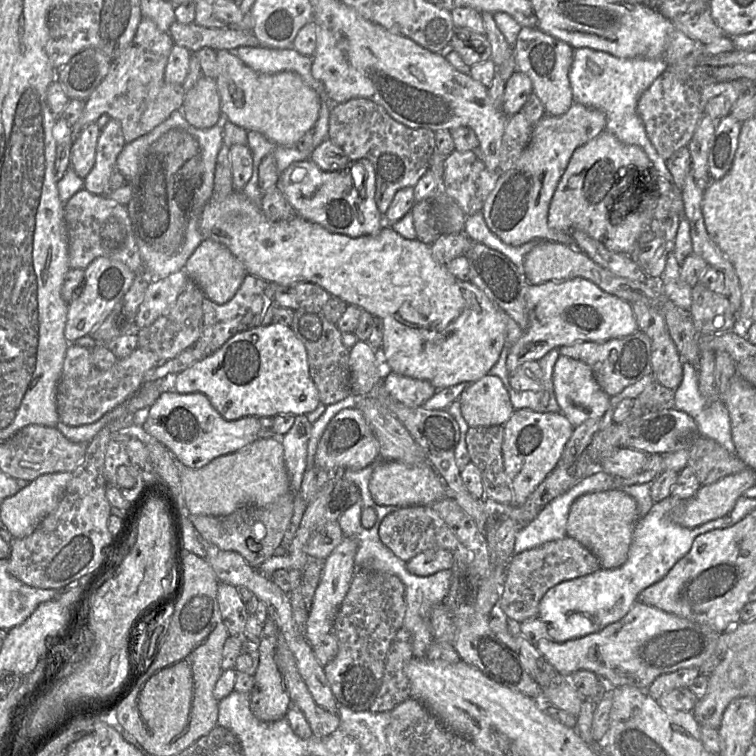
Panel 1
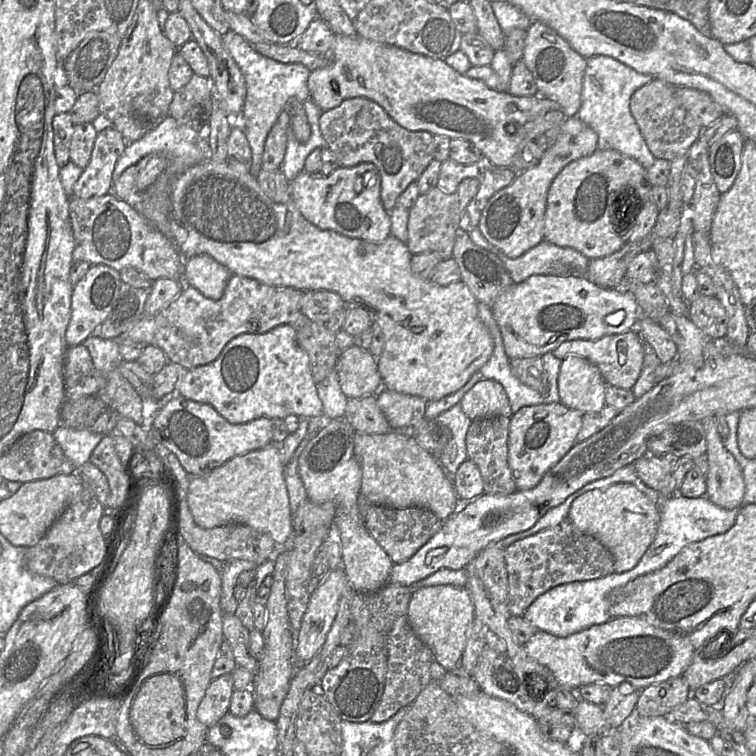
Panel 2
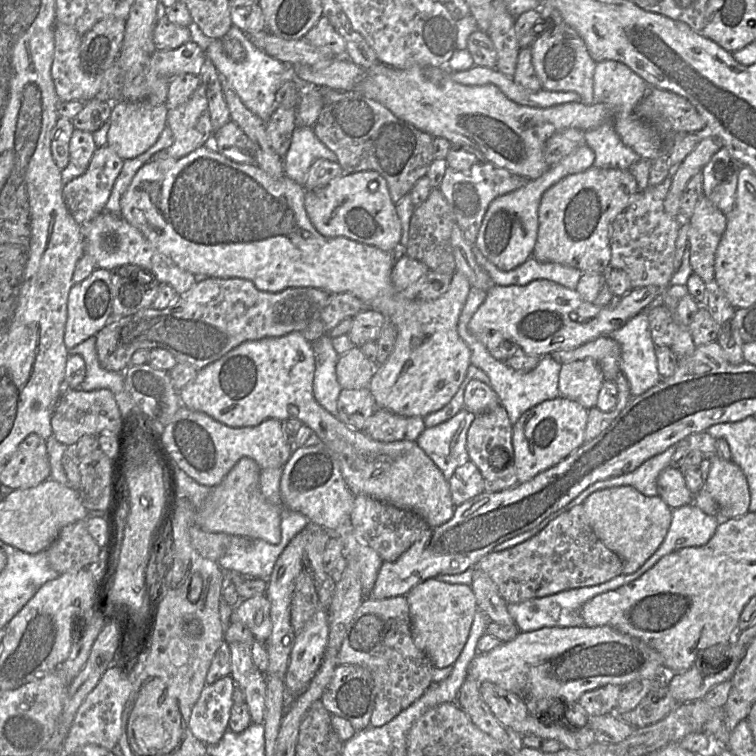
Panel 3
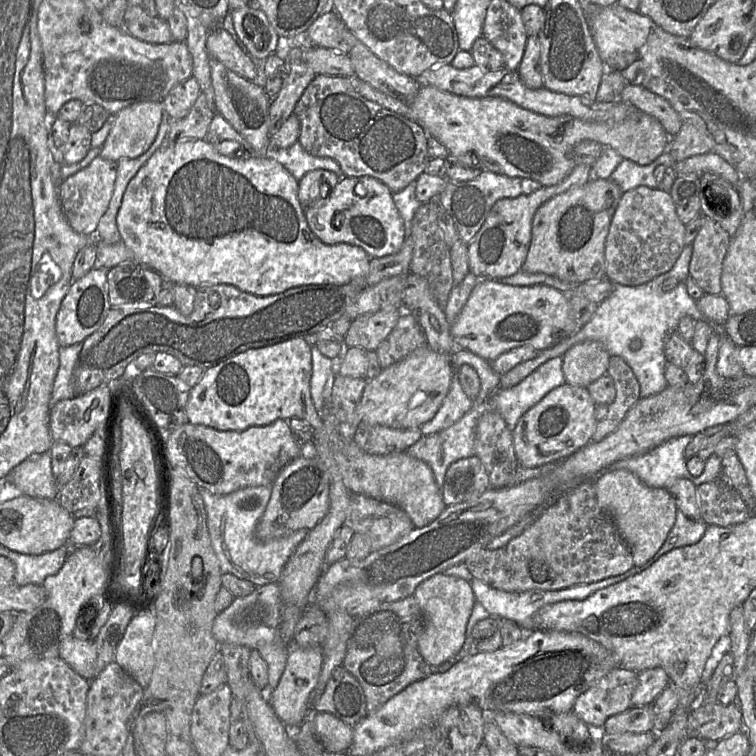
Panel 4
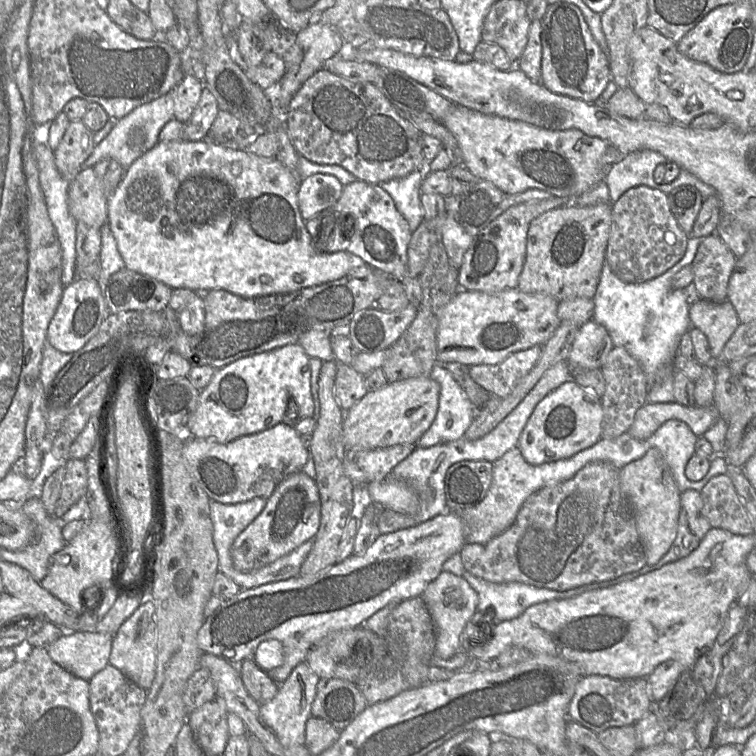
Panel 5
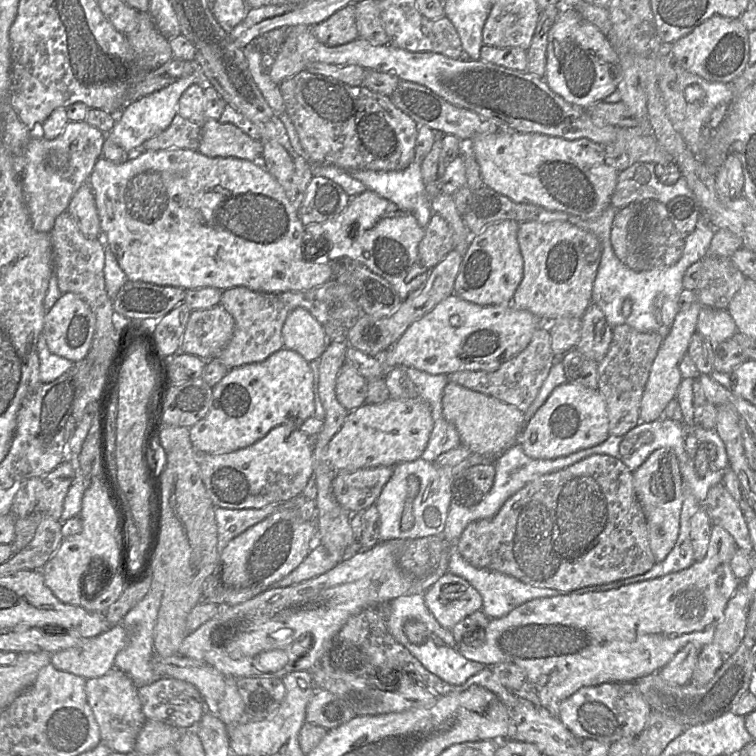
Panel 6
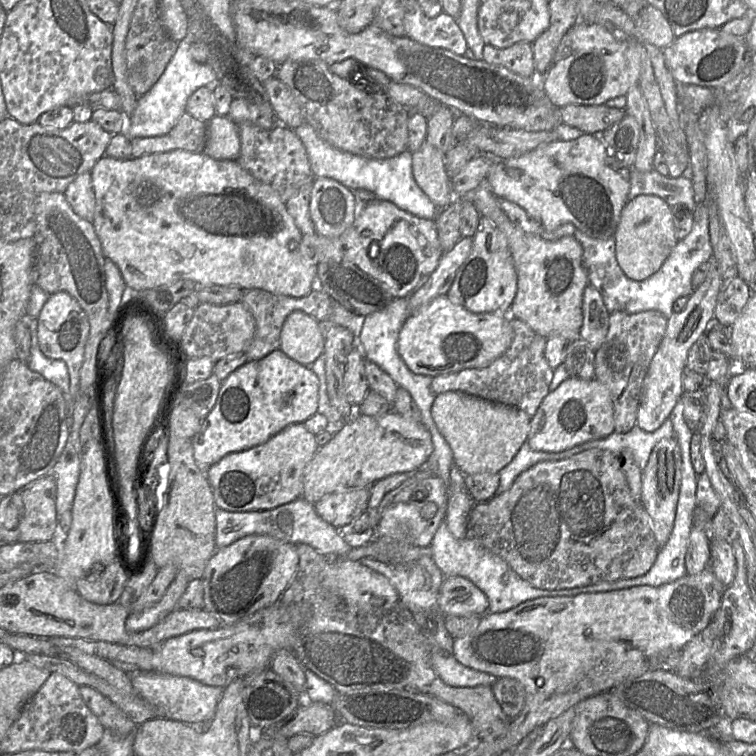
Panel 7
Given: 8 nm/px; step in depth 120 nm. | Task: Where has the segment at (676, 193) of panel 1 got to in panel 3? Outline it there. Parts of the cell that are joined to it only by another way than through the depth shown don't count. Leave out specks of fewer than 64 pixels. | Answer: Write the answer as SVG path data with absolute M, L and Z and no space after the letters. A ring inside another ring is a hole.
M604 60L596 63L593 76L593 104L607 104L618 113L634 112L650 86L623 63ZM607 121L597 128L584 131L586 144L595 155L594 166L598 168L617 168L628 170L638 162L640 156L623 144L616 133L612 121Z

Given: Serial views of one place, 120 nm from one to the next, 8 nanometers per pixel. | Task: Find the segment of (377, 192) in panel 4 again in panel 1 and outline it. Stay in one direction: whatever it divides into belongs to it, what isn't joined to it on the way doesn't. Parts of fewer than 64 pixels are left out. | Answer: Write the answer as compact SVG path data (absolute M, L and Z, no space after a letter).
M362 158L356 162L349 161L343 170L333 172L321 170L310 159L295 162L279 175L276 186L303 219L350 237L374 235L386 224L375 200L376 174L370 160Z

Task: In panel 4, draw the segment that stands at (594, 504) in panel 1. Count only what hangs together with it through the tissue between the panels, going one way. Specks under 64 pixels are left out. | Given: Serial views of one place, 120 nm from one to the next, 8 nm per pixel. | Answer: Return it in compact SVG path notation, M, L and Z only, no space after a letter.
M626 469L610 471L595 481L597 502L615 523L633 556L635 567L649 561L661 548L676 521L677 505L667 488L653 488Z

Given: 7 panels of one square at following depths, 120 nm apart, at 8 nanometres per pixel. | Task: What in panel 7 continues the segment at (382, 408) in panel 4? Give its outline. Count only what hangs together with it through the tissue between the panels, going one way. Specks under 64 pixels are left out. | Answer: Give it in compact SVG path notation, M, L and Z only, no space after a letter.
M393 409L378 417L359 414L338 427L332 439L318 449L306 466L302 498L315 504L325 495L339 489L370 487L373 483L394 473L415 471L427 461L432 451L431 434L421 422L405 418Z

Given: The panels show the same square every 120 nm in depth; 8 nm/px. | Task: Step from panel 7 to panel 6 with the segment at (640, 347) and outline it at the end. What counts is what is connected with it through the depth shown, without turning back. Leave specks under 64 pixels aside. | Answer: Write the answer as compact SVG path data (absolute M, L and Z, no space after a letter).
M627 324L612 328L609 350L597 364L598 390L606 402L610 435L624 435L638 425L644 389L663 338L659 333L639 332Z

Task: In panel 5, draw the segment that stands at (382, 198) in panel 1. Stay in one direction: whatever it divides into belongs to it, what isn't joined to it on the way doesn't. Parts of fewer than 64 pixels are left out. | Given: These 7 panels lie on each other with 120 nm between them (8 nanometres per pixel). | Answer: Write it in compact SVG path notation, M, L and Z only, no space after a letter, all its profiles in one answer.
M321 69L305 81L282 119L300 156L317 164L339 165L364 182L378 184L405 177L416 170L425 171L422 149L425 134L406 119L373 83L351 81Z

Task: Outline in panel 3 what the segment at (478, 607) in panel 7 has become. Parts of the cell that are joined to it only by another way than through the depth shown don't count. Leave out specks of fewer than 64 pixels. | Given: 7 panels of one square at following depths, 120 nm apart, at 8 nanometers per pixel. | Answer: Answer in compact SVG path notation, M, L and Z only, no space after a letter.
M429 578L416 585L406 597L410 608L411 633L416 647L430 658L434 667L443 669L452 666L465 646L478 609L471 586Z

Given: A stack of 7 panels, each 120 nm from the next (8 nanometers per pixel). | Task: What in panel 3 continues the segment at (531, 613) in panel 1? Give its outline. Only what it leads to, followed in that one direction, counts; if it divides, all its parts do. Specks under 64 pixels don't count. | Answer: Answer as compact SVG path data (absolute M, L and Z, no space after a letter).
M581 503L559 515L530 539L506 550L489 552L472 568L488 574L507 603L520 603L604 583L622 574L623 562L595 535Z

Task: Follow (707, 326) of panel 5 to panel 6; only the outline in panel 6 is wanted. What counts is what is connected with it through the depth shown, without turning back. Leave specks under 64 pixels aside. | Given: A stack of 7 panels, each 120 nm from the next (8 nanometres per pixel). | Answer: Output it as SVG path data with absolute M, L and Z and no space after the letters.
M702 306L697 319L696 330L713 346L731 339L737 332L736 325L727 309Z

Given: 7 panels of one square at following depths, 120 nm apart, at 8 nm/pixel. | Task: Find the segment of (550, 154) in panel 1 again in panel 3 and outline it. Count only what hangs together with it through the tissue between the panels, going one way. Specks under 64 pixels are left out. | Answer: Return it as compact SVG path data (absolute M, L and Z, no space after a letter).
M587 144L582 145L563 158L560 162L550 166L540 177L534 180L529 180L526 185L517 190L496 197L489 204L484 214L474 246L477 247L480 252L500 270L509 271L524 263L530 256L532 256L537 240L539 227L538 209L542 195L548 188L562 178L571 174L583 172L592 167L594 160L595 155L593 150Z

